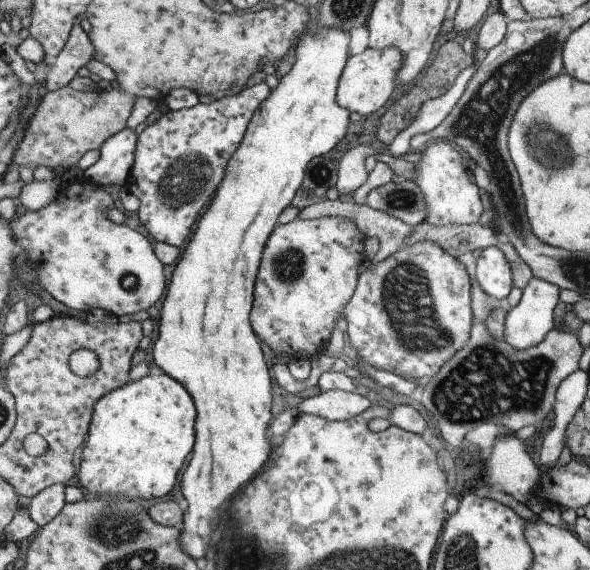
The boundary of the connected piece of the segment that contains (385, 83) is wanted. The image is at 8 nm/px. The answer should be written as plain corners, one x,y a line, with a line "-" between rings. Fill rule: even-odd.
384,47
384,49
364,49
358,55
348,57
342,75
338,79
336,89
336,103
350,113
358,113
360,117
370,117
376,109
386,105
386,101
394,95
398,85
398,71
402,67
402,53
398,47

